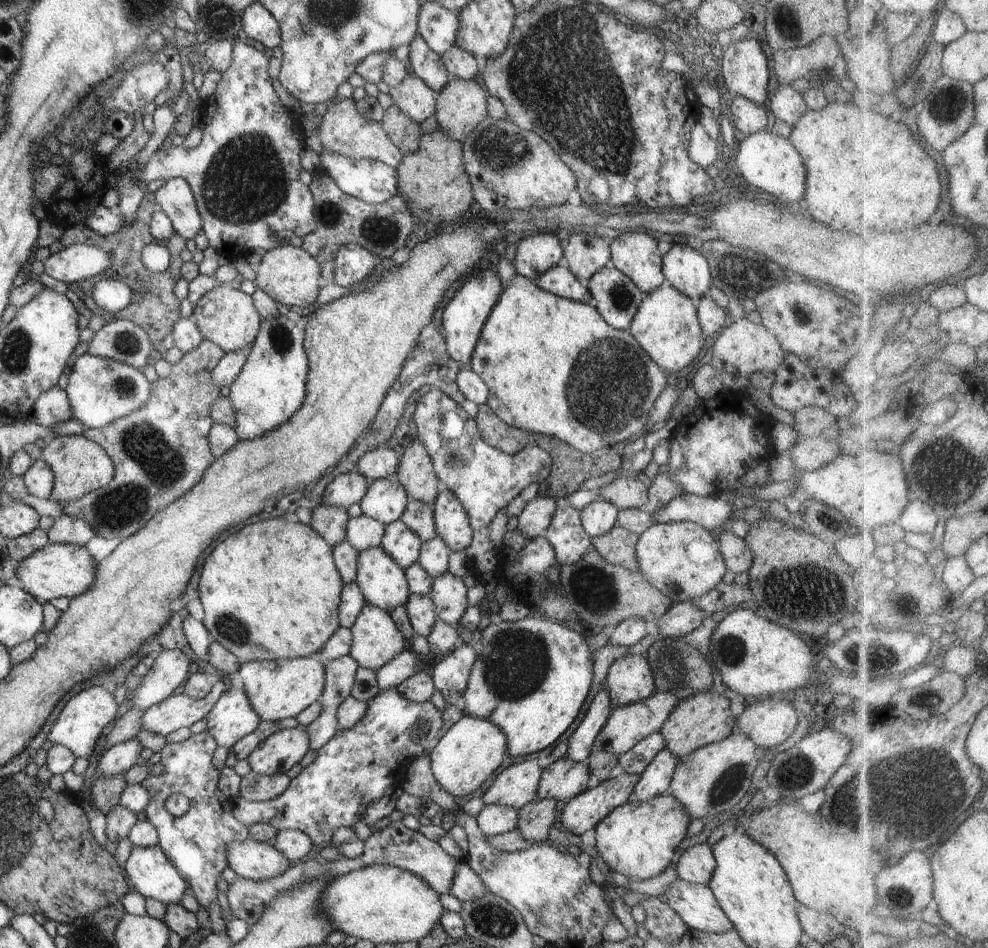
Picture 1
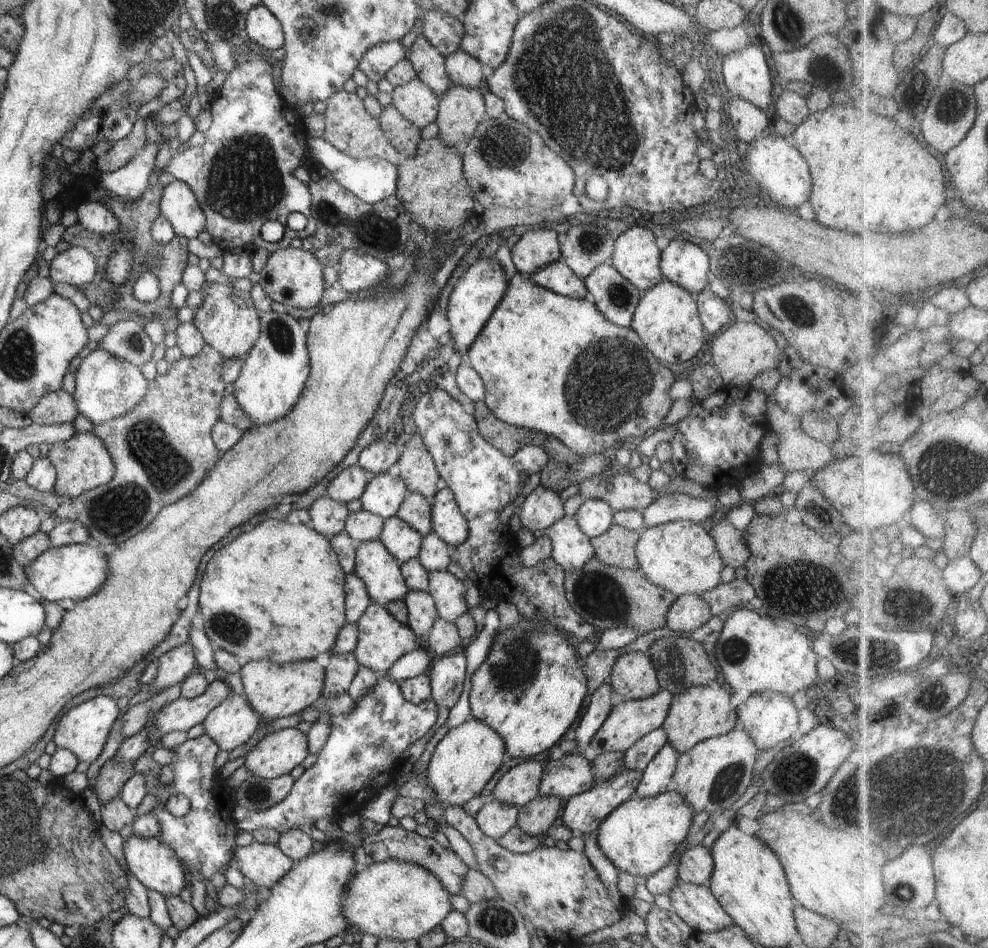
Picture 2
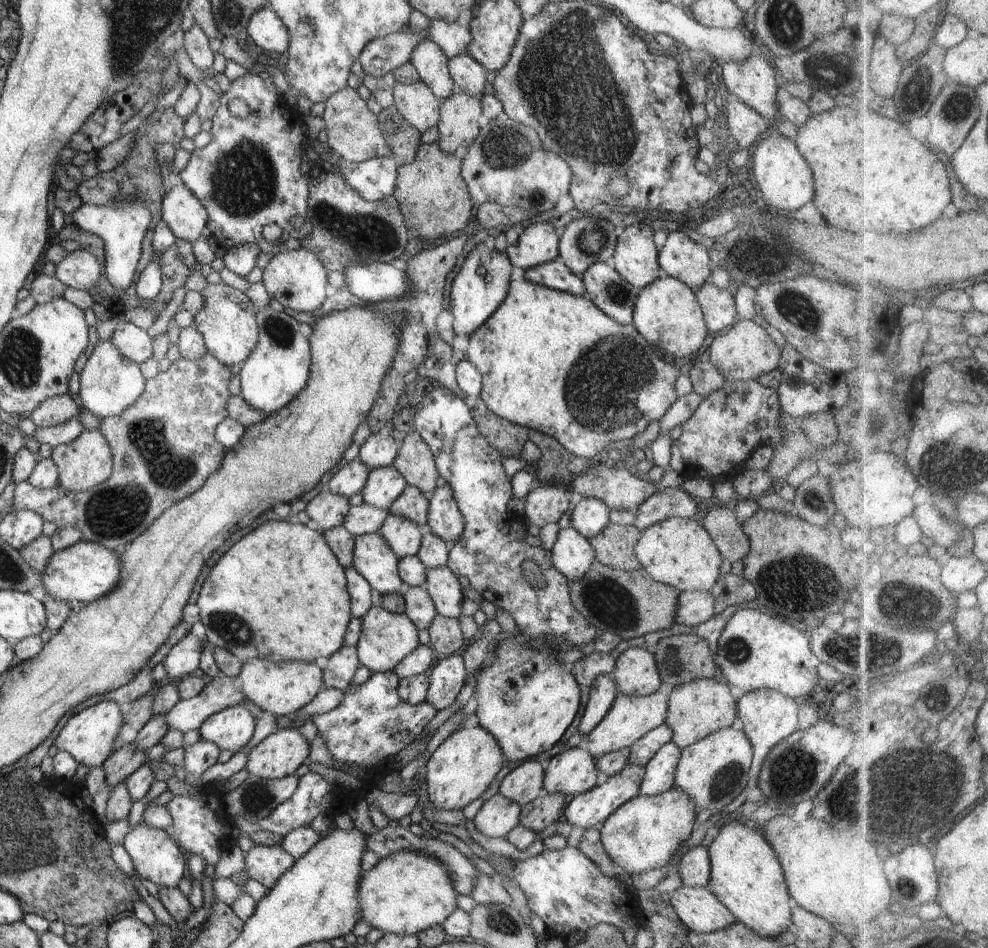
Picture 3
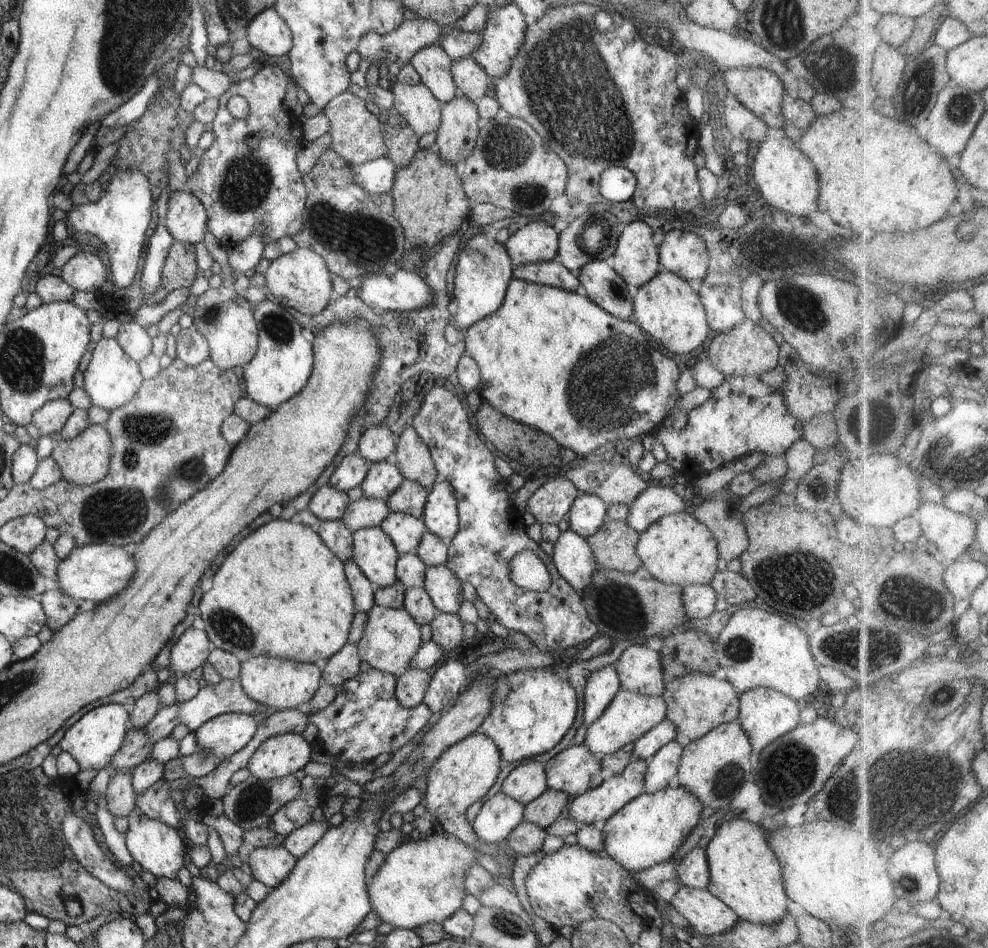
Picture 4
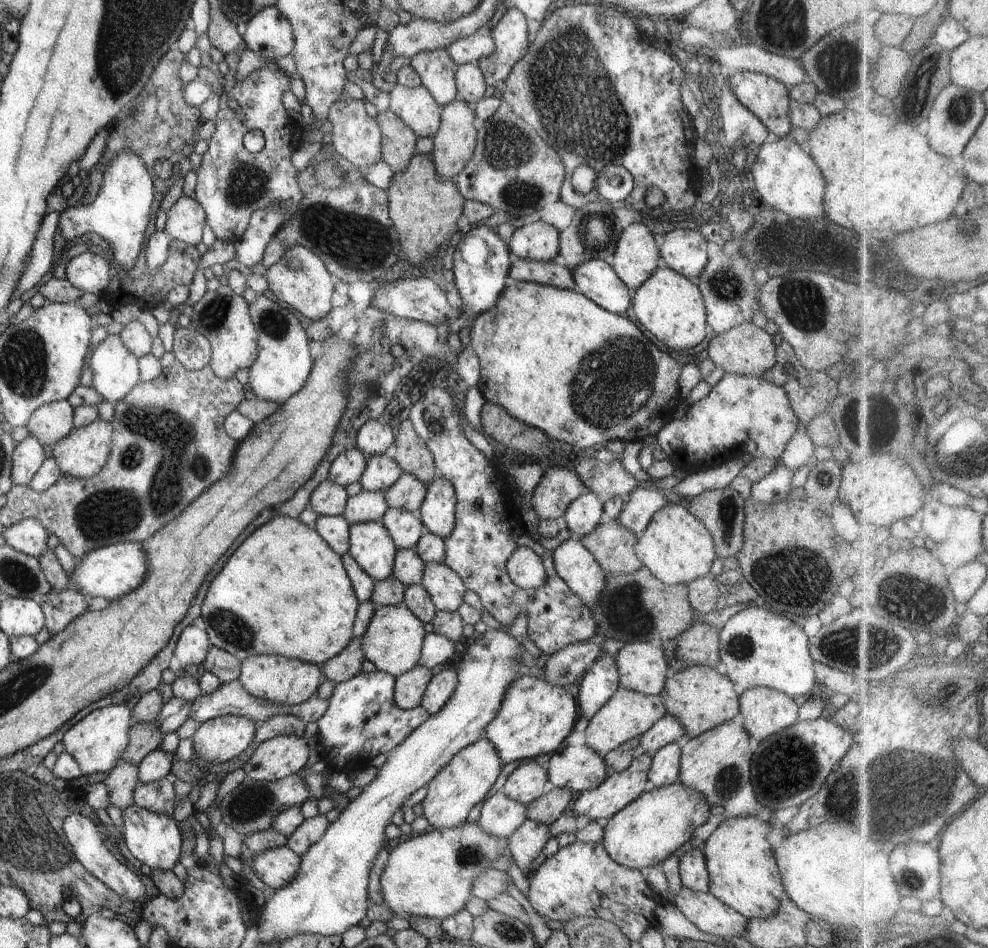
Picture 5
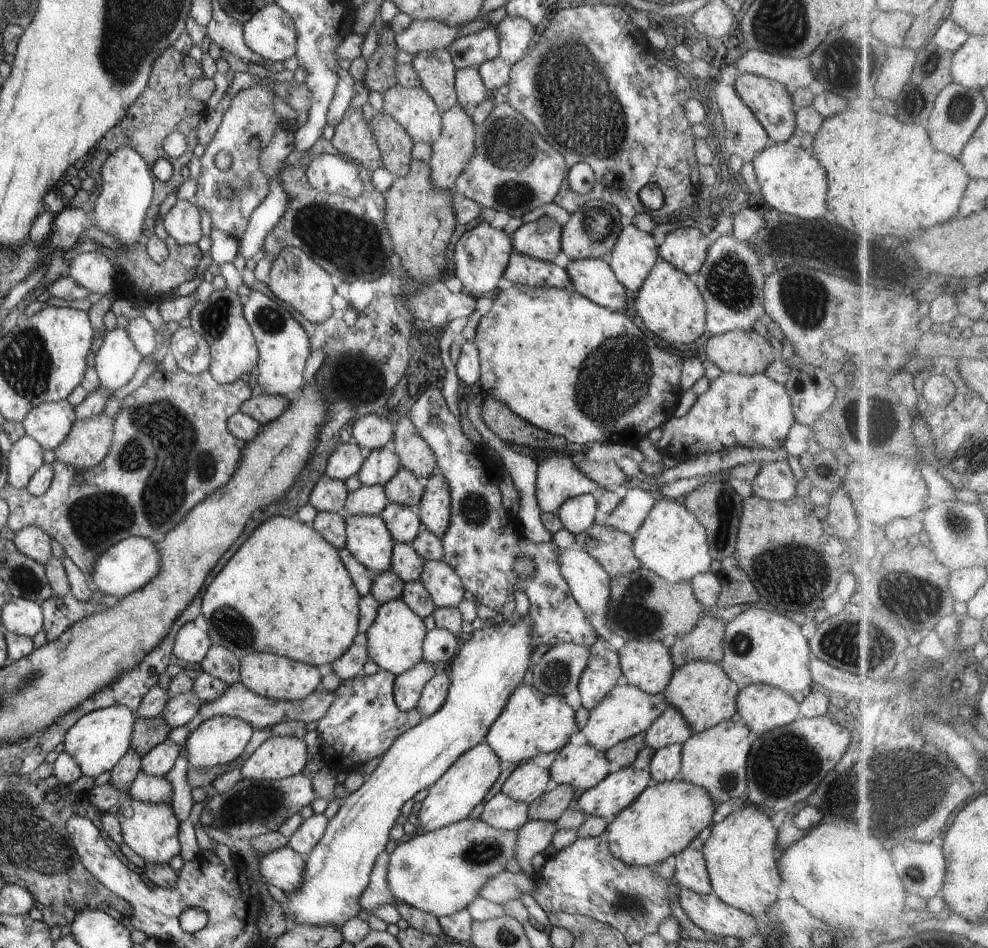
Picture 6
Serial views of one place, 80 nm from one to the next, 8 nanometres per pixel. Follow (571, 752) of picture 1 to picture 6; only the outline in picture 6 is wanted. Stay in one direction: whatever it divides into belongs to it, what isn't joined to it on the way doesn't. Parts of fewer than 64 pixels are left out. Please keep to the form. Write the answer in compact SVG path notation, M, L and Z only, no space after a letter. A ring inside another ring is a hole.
M598 638L589 647L590 658L581 672L578 692L581 706L589 712L623 680L619 654L607 640Z

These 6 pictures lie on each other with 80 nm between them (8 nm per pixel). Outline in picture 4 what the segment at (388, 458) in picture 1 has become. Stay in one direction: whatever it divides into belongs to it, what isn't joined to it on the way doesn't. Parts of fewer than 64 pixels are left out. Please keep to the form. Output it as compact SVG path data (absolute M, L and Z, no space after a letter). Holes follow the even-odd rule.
M387 426L367 428L358 441L357 454L362 455L368 462L387 460L394 452L397 442L396 437Z

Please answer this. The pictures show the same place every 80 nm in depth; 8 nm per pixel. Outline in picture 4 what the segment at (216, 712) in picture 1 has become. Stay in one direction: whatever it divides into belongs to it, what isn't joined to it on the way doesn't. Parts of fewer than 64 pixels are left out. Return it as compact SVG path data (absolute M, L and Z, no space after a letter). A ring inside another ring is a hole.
M226 713L201 724L193 733L199 748L208 750L209 754L221 758L230 758L238 751L249 748L250 739L254 736L258 726L258 720L252 715L246 713Z

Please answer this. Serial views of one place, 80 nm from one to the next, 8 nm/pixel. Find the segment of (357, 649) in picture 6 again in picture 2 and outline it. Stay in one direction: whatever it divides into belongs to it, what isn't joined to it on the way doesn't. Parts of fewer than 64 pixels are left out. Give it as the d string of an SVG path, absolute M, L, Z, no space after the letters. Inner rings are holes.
M353 652L333 654L325 669L323 695L328 698L348 694L350 684L358 672L359 664Z

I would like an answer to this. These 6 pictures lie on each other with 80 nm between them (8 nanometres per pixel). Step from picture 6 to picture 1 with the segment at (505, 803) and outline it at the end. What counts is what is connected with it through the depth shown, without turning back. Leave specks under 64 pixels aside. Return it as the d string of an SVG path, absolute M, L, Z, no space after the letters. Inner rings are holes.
M485 804L475 819L485 836L493 837L517 828L518 814L517 809L506 805Z

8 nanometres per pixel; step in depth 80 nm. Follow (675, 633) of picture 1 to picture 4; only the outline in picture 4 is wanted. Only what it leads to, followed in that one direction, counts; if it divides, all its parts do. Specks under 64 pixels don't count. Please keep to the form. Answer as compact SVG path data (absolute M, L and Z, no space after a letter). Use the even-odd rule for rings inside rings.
M691 584L683 588L682 600L690 619L703 619L715 611L717 594L711 584Z

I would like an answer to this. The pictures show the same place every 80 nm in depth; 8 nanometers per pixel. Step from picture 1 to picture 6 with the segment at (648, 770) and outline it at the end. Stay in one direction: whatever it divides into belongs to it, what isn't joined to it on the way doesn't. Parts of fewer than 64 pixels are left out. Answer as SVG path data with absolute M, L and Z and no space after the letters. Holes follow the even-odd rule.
M674 743L655 751L649 764L653 776L652 783L674 781L680 778L681 749L681 745Z

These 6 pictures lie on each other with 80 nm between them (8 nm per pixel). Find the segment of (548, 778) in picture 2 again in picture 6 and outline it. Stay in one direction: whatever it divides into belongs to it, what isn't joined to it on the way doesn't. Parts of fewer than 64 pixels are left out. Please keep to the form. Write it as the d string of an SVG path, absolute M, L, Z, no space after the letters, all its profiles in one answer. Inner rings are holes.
M564 745L549 768L552 784L588 790L610 774L610 761L595 746Z

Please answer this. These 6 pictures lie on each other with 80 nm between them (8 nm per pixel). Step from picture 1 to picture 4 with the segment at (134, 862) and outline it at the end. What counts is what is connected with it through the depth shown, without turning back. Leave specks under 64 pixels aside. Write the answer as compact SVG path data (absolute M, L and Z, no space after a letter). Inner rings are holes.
M138 808L132 810L127 817L129 827L125 832L125 841L127 849L135 860L135 866L139 870L152 872L156 878L176 877L177 872L185 866L188 849L184 838L180 836L180 831L168 826L165 822L146 817Z

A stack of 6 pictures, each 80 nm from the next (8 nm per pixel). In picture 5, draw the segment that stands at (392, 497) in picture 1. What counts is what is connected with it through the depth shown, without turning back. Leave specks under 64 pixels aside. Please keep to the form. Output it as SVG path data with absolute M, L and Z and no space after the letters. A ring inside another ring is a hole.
M382 453L367 457L359 483L364 490L384 492L402 475L400 465L386 453Z

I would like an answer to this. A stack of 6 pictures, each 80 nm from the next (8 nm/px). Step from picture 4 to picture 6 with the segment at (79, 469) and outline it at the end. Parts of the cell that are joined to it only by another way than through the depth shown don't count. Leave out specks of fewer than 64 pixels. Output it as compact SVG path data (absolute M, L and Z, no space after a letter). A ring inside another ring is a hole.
M106 413L76 420L64 440L53 449L55 460L89 469L107 456L112 444L114 423Z

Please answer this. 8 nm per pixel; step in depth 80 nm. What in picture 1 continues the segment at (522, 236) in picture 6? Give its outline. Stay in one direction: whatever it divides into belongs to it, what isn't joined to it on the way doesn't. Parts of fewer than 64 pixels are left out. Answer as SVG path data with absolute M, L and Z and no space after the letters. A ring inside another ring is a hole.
M539 233L523 238L513 259L515 272L530 280L564 261L560 241L554 233Z

